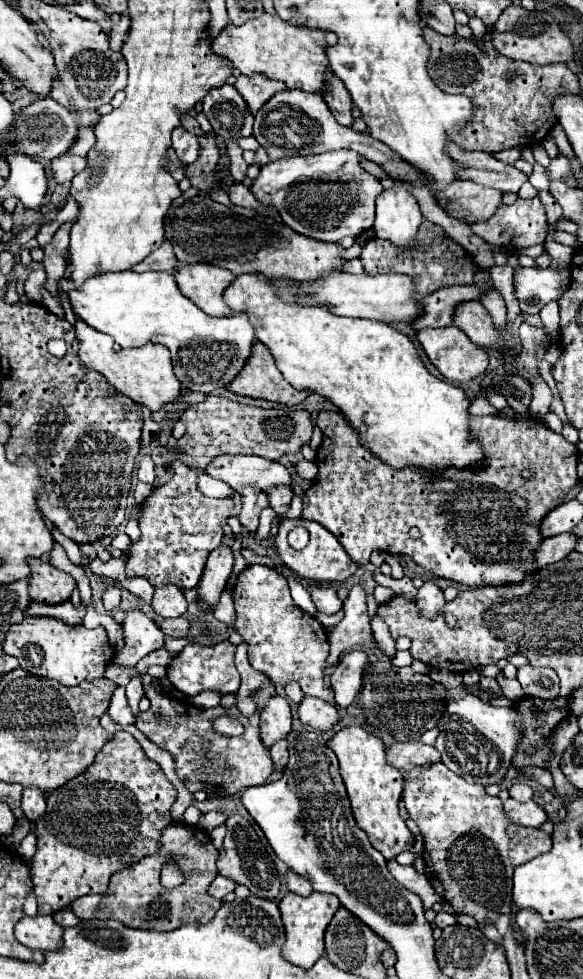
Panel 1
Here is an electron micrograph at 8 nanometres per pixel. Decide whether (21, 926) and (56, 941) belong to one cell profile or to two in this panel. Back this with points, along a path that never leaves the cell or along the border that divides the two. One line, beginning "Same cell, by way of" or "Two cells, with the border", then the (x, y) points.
Same cell, by way of (42, 936), (50, 942)

